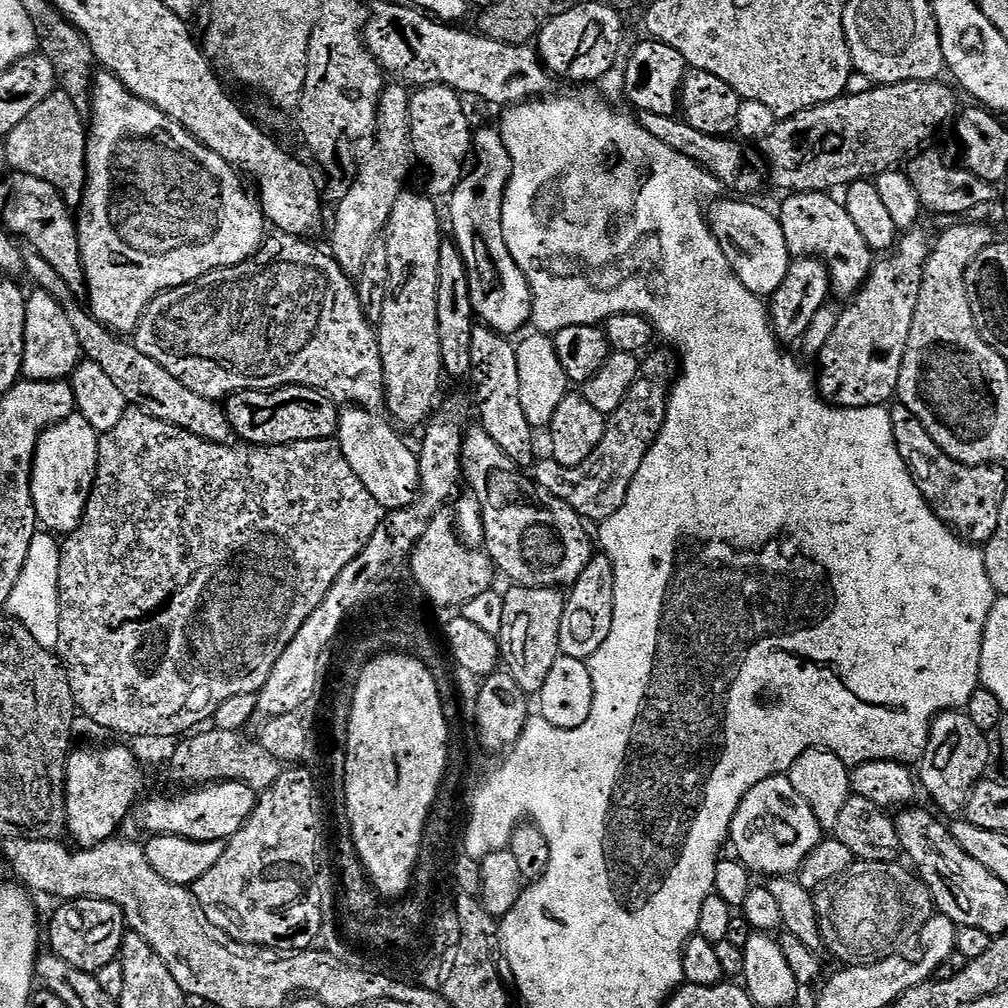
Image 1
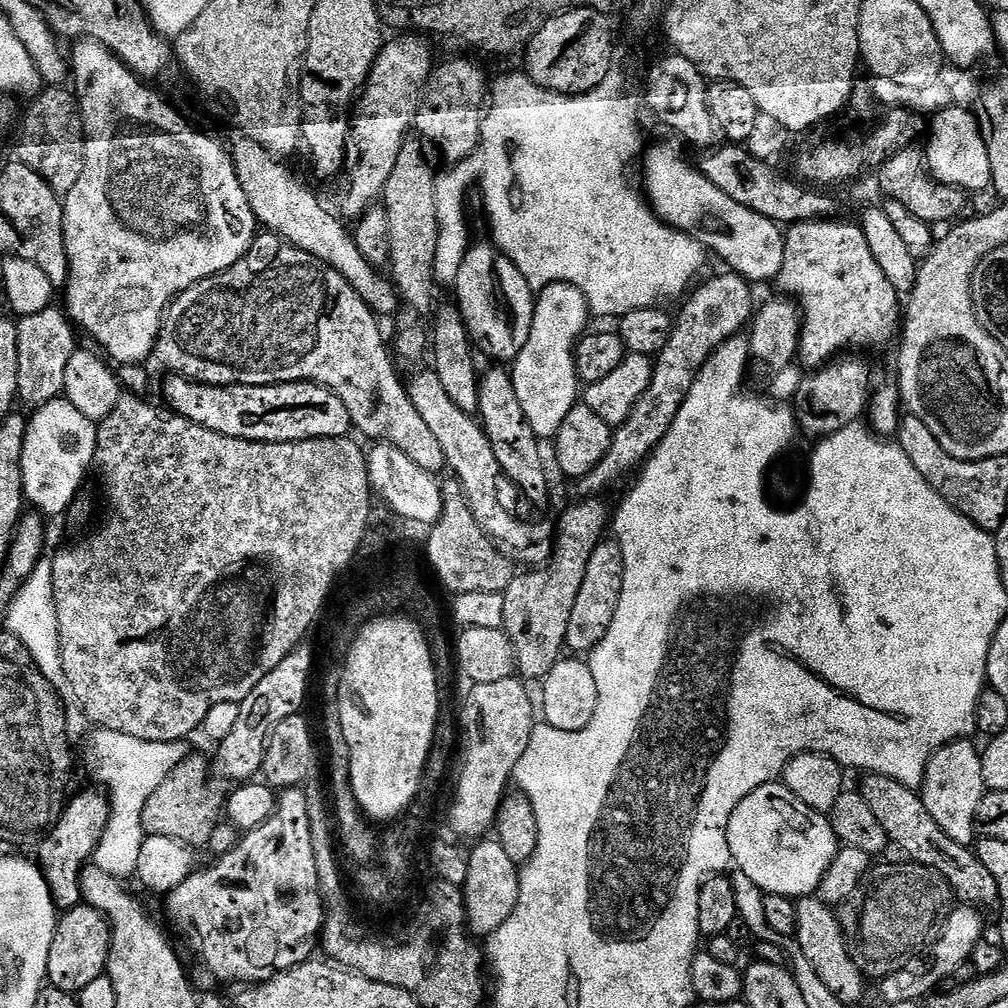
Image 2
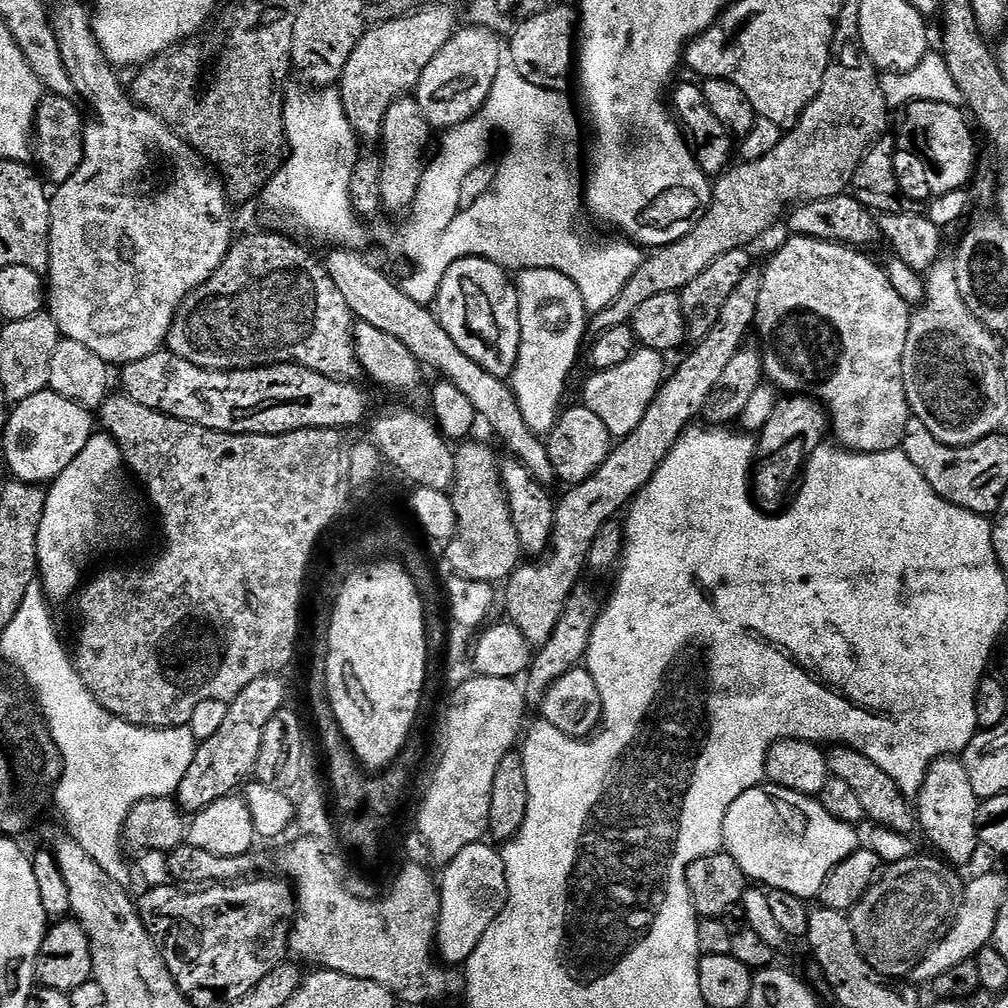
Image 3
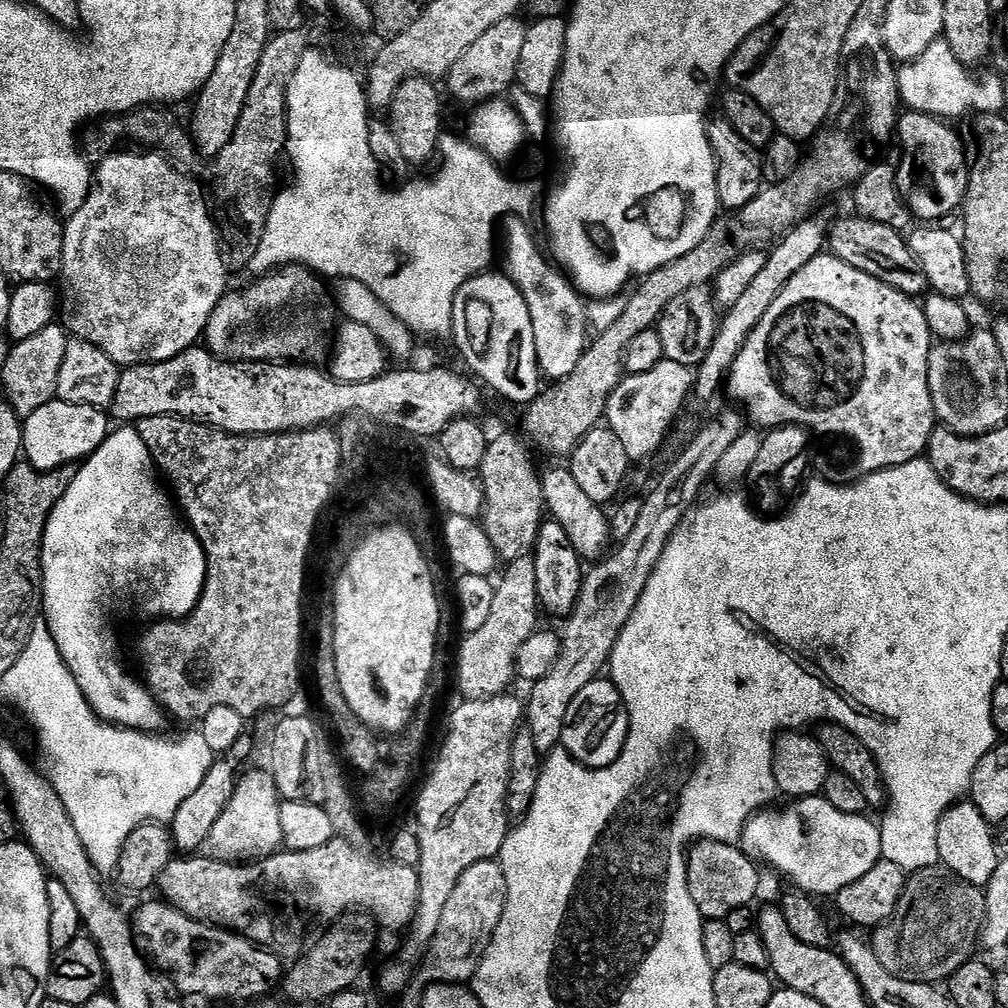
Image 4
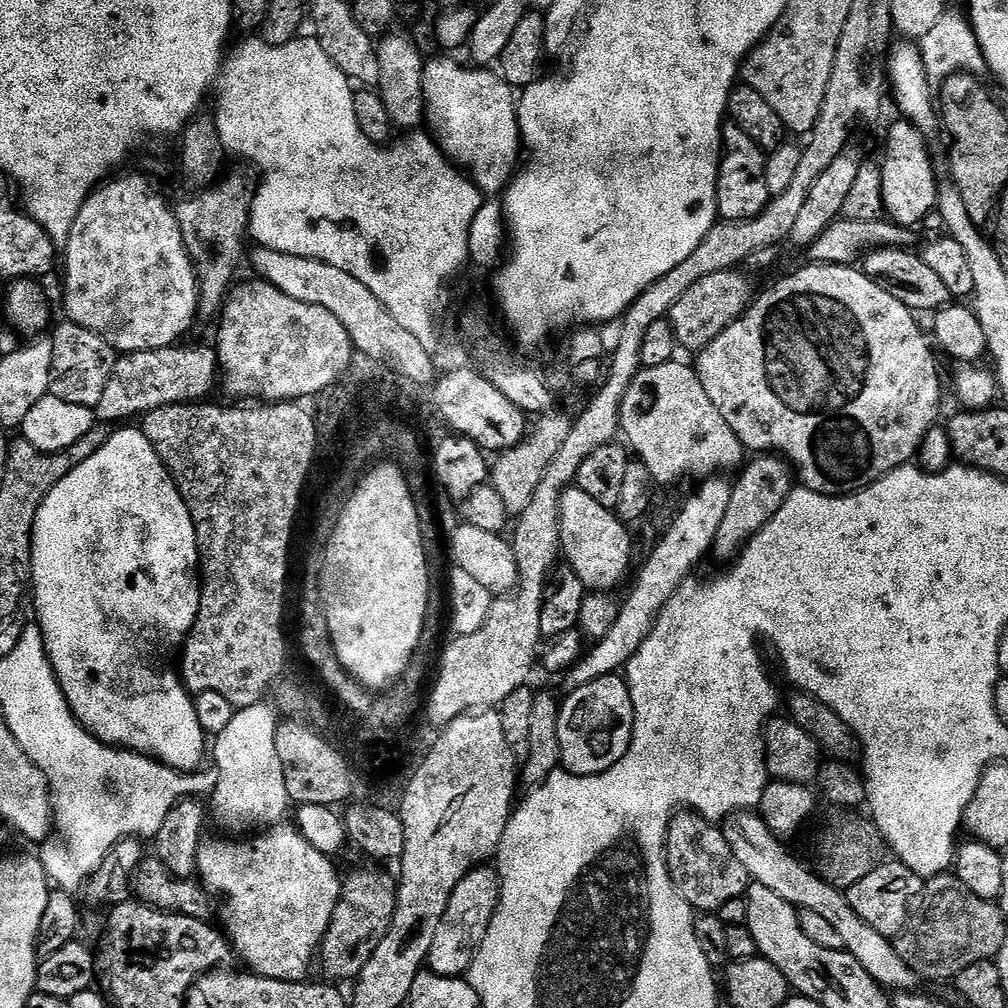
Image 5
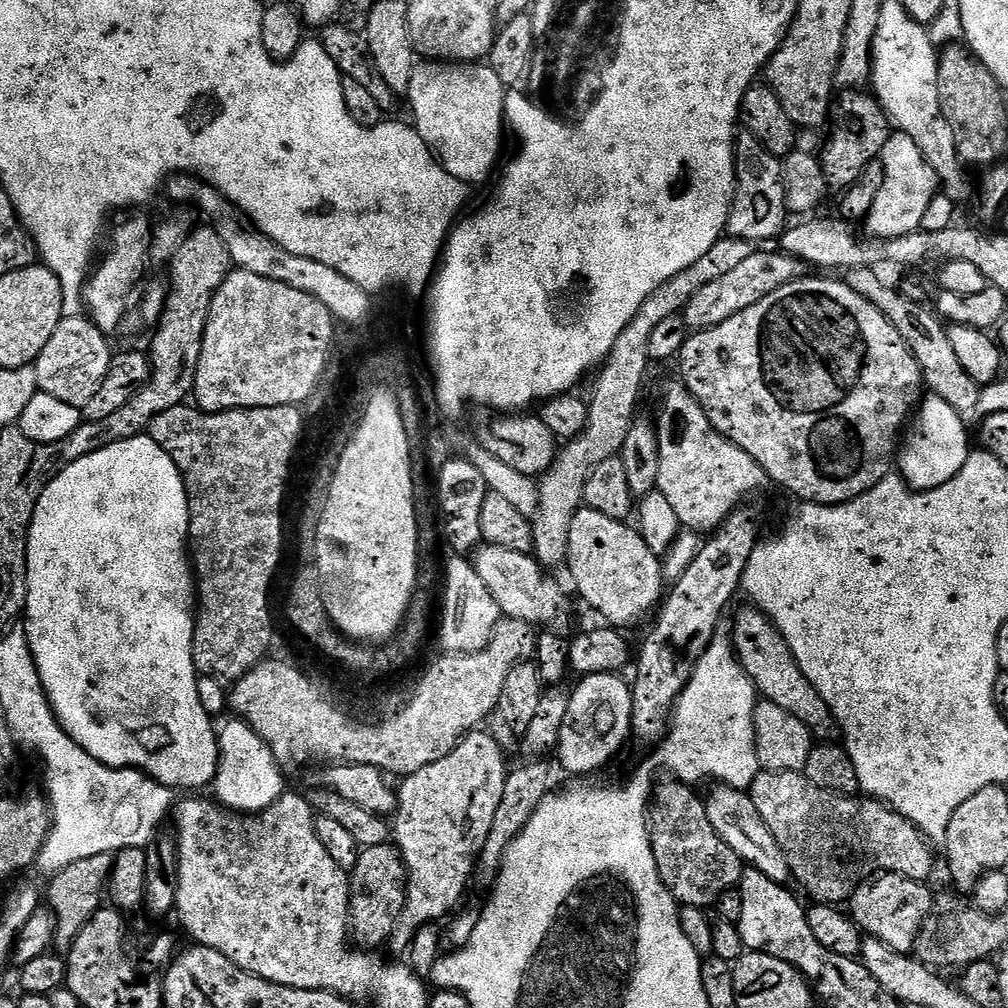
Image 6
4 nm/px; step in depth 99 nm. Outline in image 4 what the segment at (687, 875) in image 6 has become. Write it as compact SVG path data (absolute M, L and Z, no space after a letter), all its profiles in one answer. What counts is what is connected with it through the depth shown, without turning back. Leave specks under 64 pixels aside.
M701 840L687 853L690 896L705 913L727 914L733 908L751 905L760 888L759 870L751 864L749 853L736 847L732 842Z

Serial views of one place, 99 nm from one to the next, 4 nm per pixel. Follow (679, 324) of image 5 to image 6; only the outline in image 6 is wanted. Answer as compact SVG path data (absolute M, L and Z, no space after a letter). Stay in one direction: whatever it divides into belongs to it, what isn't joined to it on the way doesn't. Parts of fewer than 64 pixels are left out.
M775 250L775 252L753 251L752 256L746 258L746 262L739 264L736 269L730 270L730 274L725 274L724 277L702 286L698 290L698 294L694 294L690 298L690 302L682 313L684 321L692 330L718 326L722 322L726 322L728 318L734 318L734 314L762 302L762 298L774 294L774 290L801 279L805 275L804 270L806 270L806 264L803 261L797 257L788 256L781 250Z

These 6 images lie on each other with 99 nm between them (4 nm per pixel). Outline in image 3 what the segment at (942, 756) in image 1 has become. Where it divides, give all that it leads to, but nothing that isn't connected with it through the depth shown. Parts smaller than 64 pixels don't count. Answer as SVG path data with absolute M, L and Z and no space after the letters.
M960 758L937 760L918 799L919 821L923 827L924 824L928 827L933 842L940 847L940 854L958 866L970 863L982 849L982 800L972 781L969 765L964 765Z

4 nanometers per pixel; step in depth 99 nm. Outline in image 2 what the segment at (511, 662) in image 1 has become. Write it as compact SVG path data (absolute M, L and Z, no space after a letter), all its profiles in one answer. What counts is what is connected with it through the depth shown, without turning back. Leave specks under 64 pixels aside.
M580 498L577 504L572 504L560 516L558 531L554 536L554 551L551 560L547 564L528 570L525 576L513 575L510 586L502 593L505 600L505 616L503 630L510 638L516 654L516 672L525 681L543 681L544 677L554 670L554 666L562 658L566 645L566 630L570 626L570 610L574 610L574 601L578 598L578 590L582 590L582 578L586 578L586 565L590 562L590 554L600 541L605 539L607 530L610 528L610 508L600 498Z

